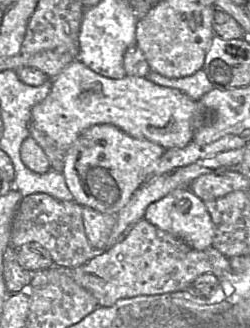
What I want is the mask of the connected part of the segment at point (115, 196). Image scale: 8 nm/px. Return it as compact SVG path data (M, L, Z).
M94 125L67 149L63 176L76 203L100 213L117 215L149 179L150 169L164 152L162 146L132 137L114 125Z

